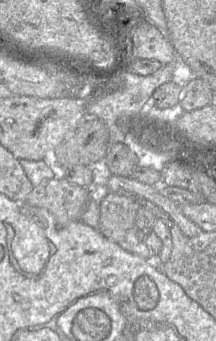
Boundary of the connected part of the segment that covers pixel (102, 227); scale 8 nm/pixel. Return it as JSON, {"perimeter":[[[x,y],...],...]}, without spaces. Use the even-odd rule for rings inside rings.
{"perimeter":[[[108,192],[100,202],[98,230],[125,251],[152,260],[149,248],[137,236],[135,219],[139,208],[135,200]]]}

